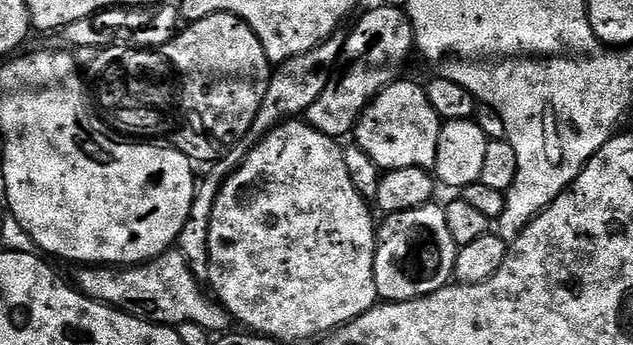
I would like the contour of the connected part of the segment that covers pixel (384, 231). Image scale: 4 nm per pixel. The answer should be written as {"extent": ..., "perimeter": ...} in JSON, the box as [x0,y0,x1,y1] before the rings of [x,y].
{"extent":[373,202,457,304],"perimeter":[[[432,202],[417,210],[392,212],[387,220],[378,225],[375,242],[375,261],[373,262],[373,278],[377,282],[377,294],[380,301],[389,304],[400,304],[416,300],[422,296],[433,294],[452,283],[455,275],[455,253],[457,246],[453,242],[453,234],[449,234],[449,226],[445,222],[445,207],[442,203]]]}

